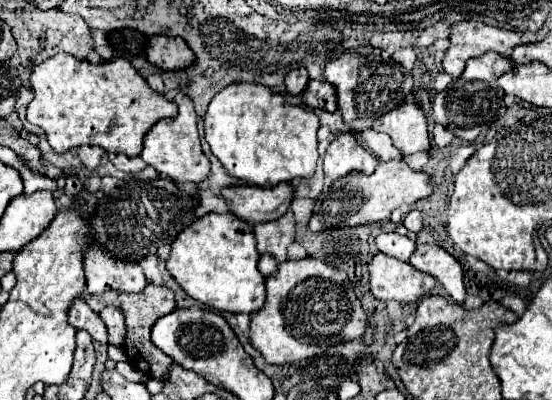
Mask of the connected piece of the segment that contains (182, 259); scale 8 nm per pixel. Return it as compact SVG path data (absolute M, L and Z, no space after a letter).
M232 212L206 214L194 220L172 242L166 268L184 292L204 306L232 314L252 314L258 312L266 300L264 276L256 268L258 258L256 238L248 222L236 218Z

